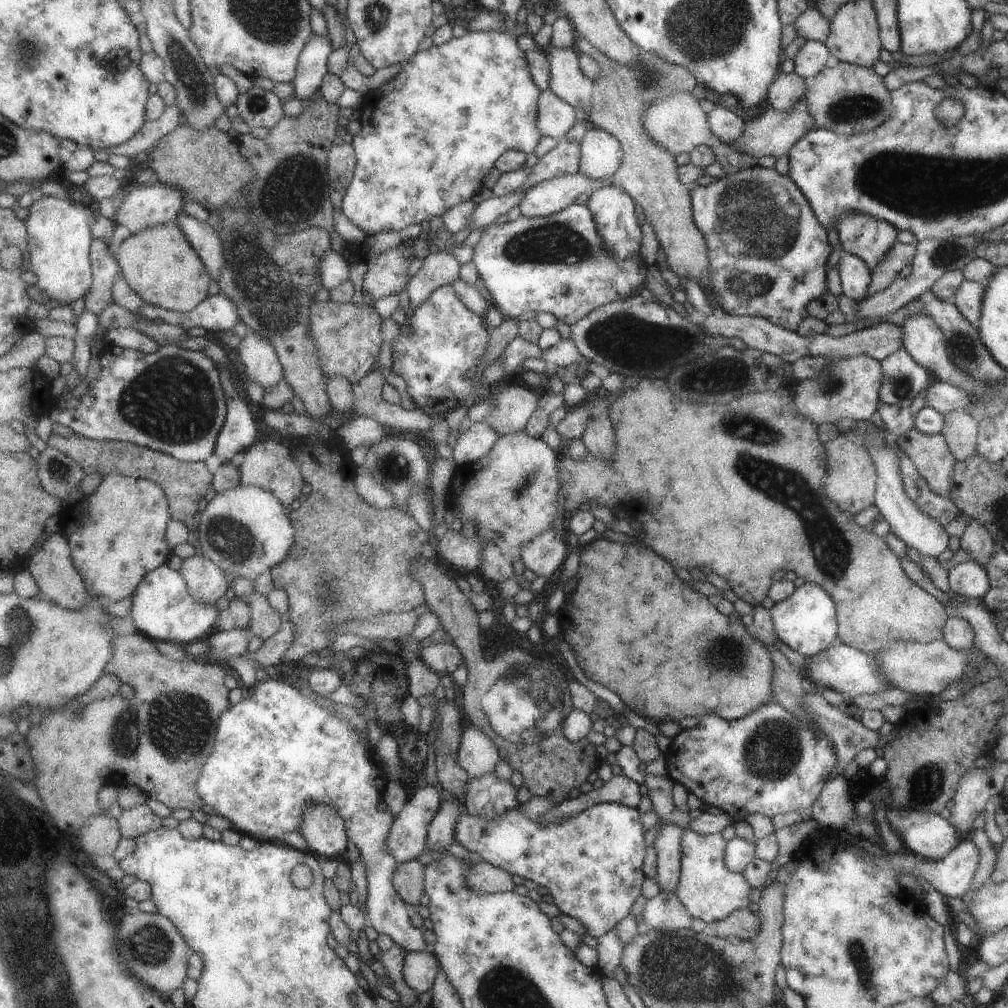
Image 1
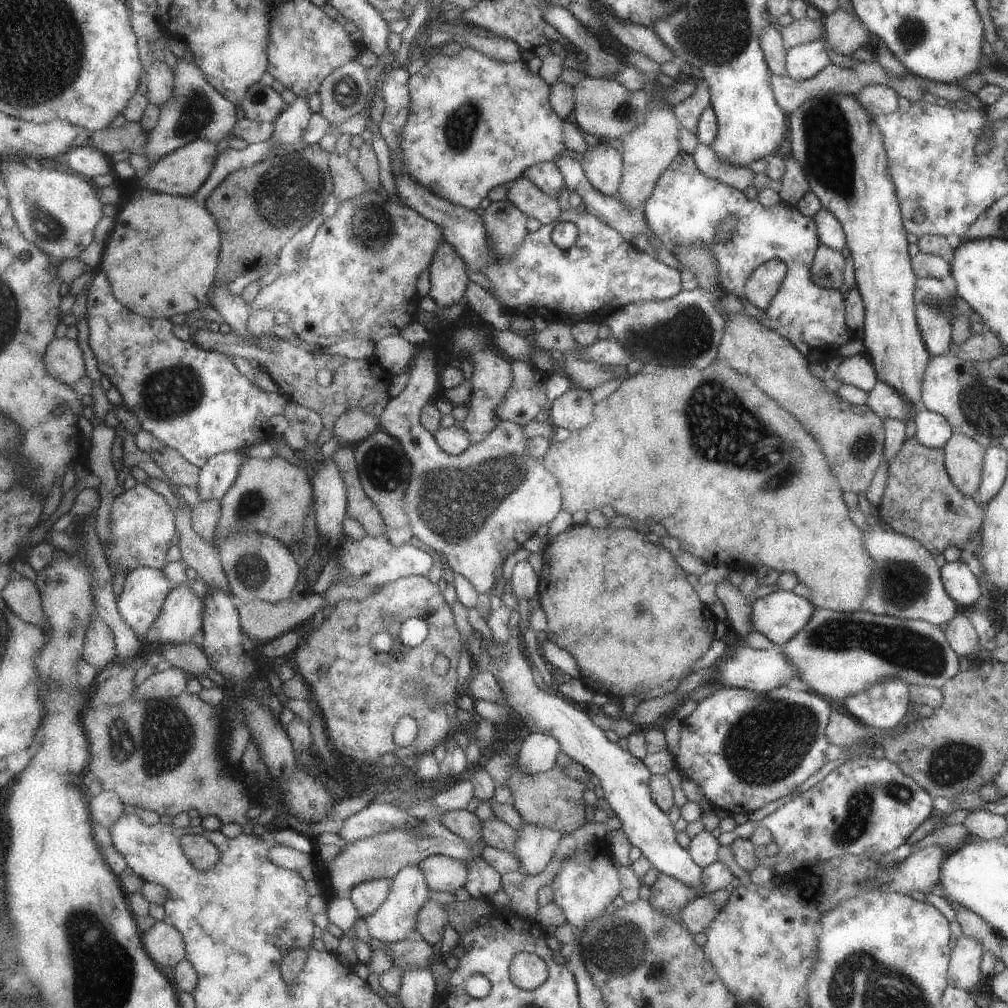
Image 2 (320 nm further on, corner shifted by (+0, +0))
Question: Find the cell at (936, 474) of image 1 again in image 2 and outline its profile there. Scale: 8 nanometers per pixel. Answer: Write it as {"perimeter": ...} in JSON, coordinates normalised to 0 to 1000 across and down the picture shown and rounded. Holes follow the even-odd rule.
{"perimeter":[[[907,433],[897,437],[891,451],[881,460],[878,484],[867,510],[886,527],[913,538],[927,553],[942,542],[951,546],[958,544],[974,517],[974,506],[969,498],[953,490],[942,479],[937,465],[935,445],[917,443]]]}

